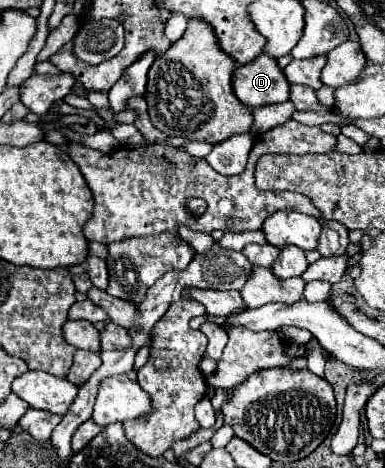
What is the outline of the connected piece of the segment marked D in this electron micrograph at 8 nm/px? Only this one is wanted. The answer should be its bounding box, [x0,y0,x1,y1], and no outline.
[232,53,290,109]

